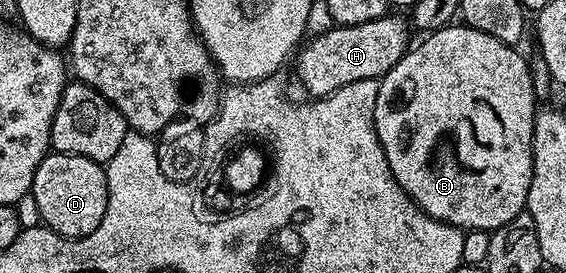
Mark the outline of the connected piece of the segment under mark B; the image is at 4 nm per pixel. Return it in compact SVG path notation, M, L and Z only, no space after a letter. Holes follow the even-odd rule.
M462 23L444 25L441 29L428 32L419 46L408 48L405 56L394 65L379 81L377 103L373 107L373 123L377 135L381 139L381 147L385 151L385 159L393 171L393 179L411 197L411 200L428 213L433 219L455 225L458 229L494 231L509 223L518 213L527 207L527 196L533 179L533 135L535 134L535 81L531 78L531 69L527 61L518 52L518 48L493 39L493 35L485 35L485 31L477 31ZM403 93L411 93L407 106L403 109ZM403 132L411 133L403 145Z

